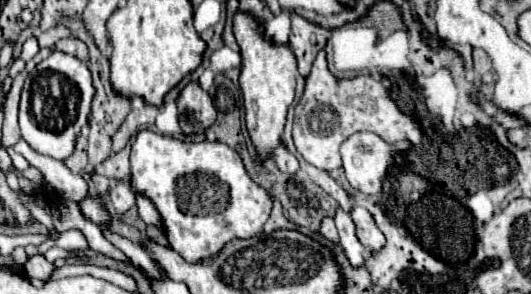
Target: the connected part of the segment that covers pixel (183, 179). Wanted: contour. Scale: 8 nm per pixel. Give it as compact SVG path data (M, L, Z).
M141 129L131 145L131 185L157 207L169 245L189 263L207 259L233 239L263 231L271 215L271 193L245 169L243 159L219 141L187 143Z

